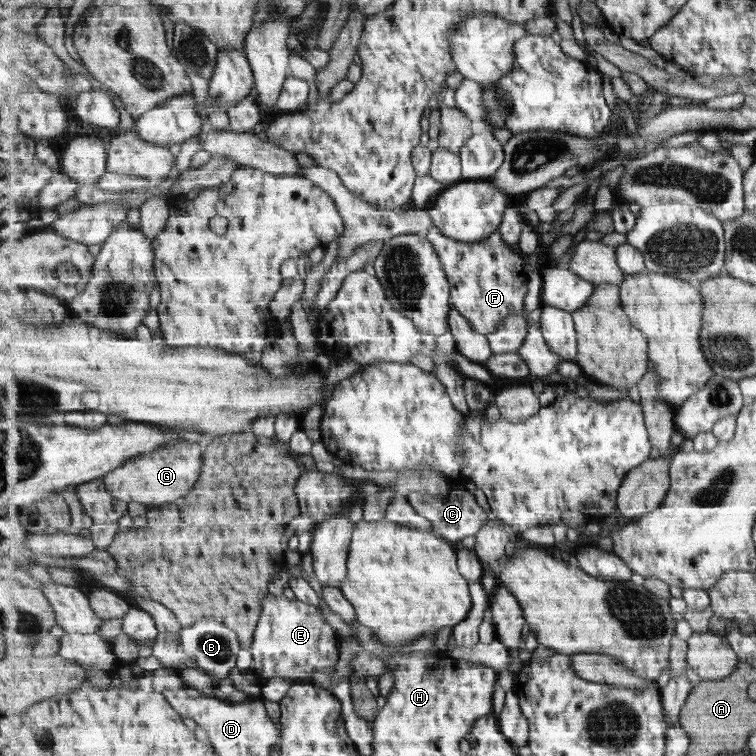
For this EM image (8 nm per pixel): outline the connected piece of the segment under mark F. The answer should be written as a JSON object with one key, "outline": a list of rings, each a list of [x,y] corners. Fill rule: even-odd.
{"outline":[[[433,225],[426,237],[435,246],[435,252],[438,252],[439,258],[443,262],[443,268],[446,269],[447,278],[449,278],[452,286],[451,299],[455,308],[470,321],[477,332],[488,337],[509,316],[518,316],[519,314],[521,317],[525,316],[525,300],[532,274],[525,270],[525,261],[521,258],[522,253],[519,250],[518,244],[507,246],[503,236],[501,236],[500,229],[495,231],[489,239],[482,240],[481,242],[459,242],[459,240],[453,240],[453,238],[445,236],[440,228]]]}

